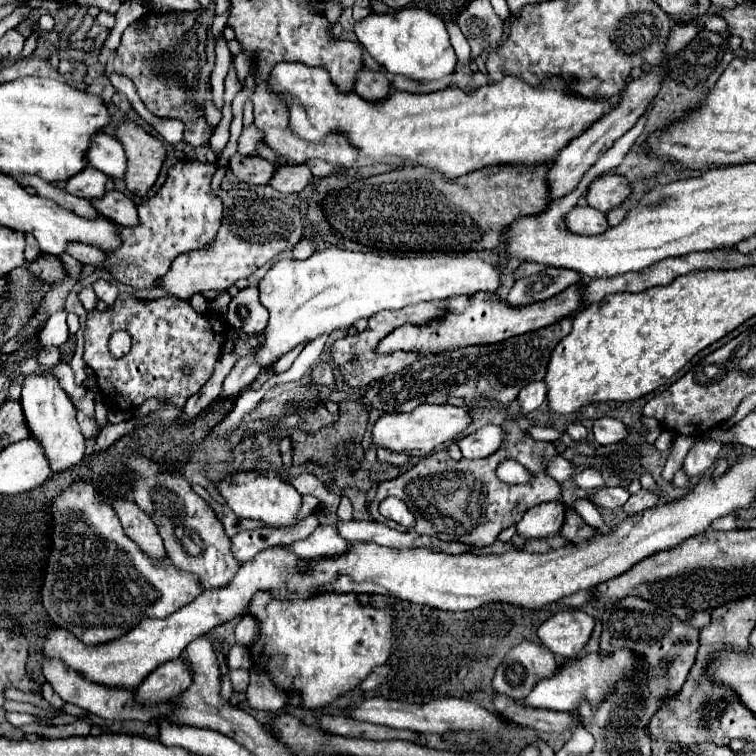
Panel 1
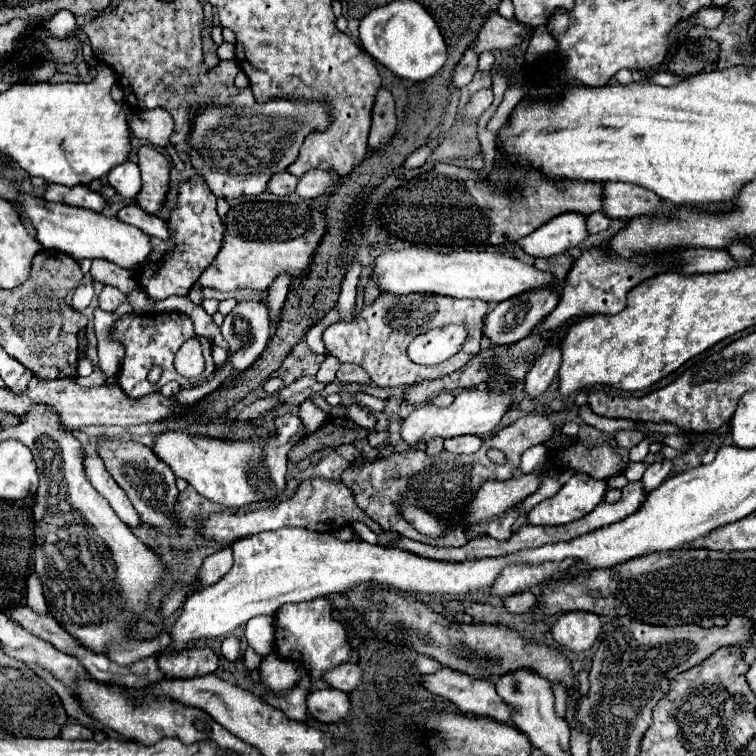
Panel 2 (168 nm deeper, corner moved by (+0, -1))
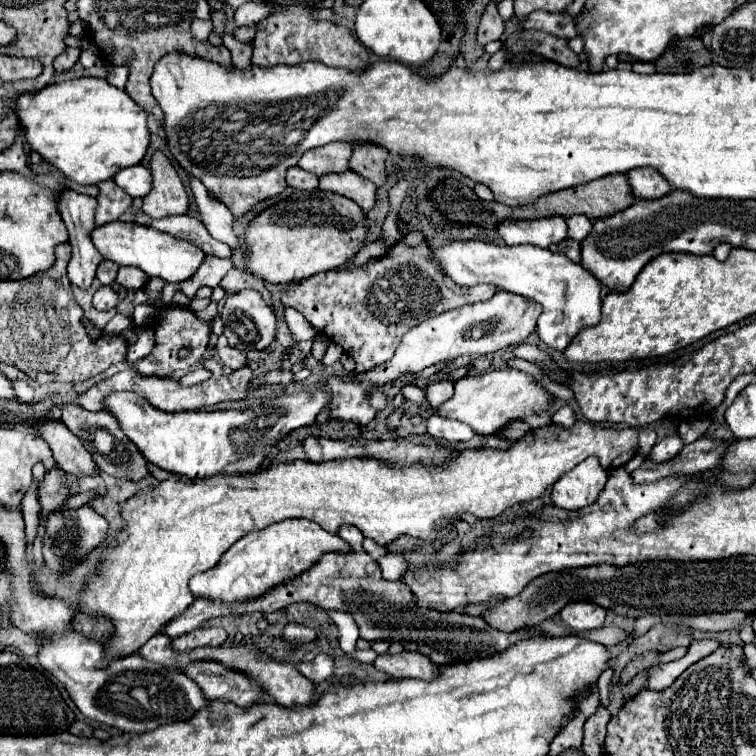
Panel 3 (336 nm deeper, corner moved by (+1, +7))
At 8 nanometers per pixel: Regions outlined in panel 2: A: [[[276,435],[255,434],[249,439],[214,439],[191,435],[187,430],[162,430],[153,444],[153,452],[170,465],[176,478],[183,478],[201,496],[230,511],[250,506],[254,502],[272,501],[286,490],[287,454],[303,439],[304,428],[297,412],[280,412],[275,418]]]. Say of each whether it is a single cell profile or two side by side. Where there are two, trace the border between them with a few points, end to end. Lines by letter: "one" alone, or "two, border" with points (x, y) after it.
A: one

